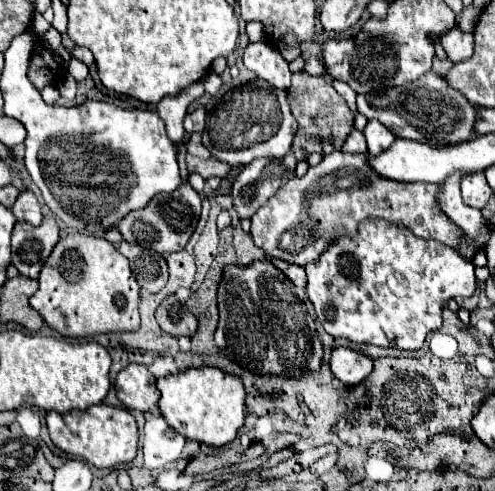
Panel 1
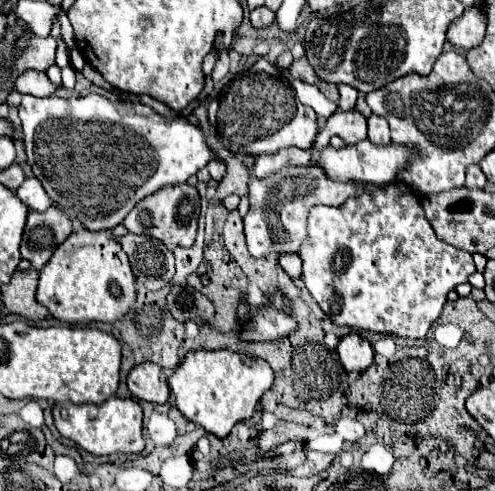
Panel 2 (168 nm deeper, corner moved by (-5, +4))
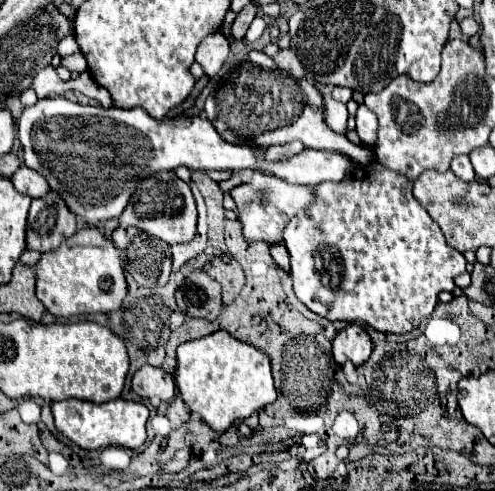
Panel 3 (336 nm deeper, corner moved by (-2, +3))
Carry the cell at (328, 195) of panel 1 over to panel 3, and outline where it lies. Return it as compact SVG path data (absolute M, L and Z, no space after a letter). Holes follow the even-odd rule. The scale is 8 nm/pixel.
M252 173L250 183L242 183L230 191L232 199L236 201L238 207L238 219L242 223L242 233L244 241L252 245L252 241L264 241L268 245L282 243L284 235L284 225L300 211L306 209L312 199L316 199L314 187L300 187L292 185L288 181L280 181L280 177L270 177L266 173Z

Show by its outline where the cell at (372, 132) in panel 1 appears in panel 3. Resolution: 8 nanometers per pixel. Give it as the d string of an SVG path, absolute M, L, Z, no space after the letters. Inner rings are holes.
M360 105L358 113L356 113L356 133L364 145L372 147L376 143L378 117L366 105Z

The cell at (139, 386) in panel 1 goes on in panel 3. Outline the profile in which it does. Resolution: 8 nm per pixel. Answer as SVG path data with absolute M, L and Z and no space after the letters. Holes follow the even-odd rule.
M144 365L134 373L132 389L142 399L154 399L156 397L160 401L170 401L176 393L174 377L170 373L166 373L164 369L150 367L150 365Z

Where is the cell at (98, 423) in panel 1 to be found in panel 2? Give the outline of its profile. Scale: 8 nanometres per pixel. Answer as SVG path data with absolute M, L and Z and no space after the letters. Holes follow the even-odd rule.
M109 398L107 402L95 406L95 404L69 404L61 402L53 406L53 418L55 418L55 428L59 430L61 436L73 440L77 446L83 450L97 454L97 456L107 456L113 452L123 452L123 454L139 454L145 448L141 424L143 424L143 410L137 400L133 398Z

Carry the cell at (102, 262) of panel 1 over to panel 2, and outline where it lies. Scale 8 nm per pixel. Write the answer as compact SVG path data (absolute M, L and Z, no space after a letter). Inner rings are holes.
M85 228L73 232L51 256L51 260L39 272L37 300L43 304L51 316L69 324L85 324L85 322L115 322L121 320L123 314L131 310L135 304L135 276L131 272L127 254L121 250L121 244L115 240L111 232L89 232Z

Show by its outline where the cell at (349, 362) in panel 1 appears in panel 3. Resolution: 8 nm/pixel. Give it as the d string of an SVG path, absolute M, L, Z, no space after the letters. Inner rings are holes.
M348 325L346 329L338 331L332 339L332 355L340 365L352 361L356 367L360 367L364 365L364 361L368 361L370 353L372 341L360 325Z

